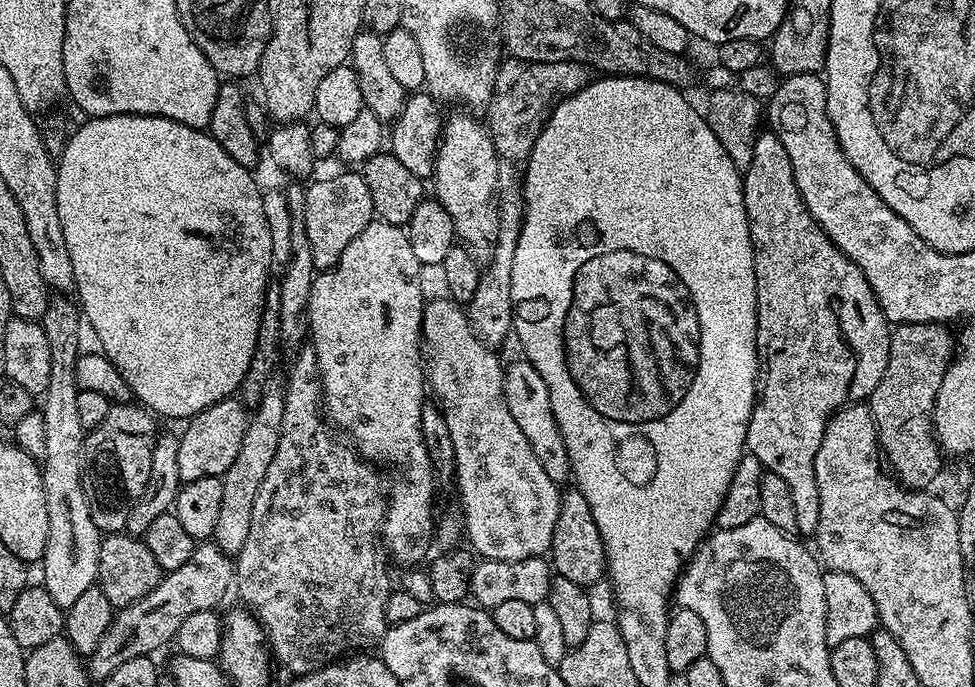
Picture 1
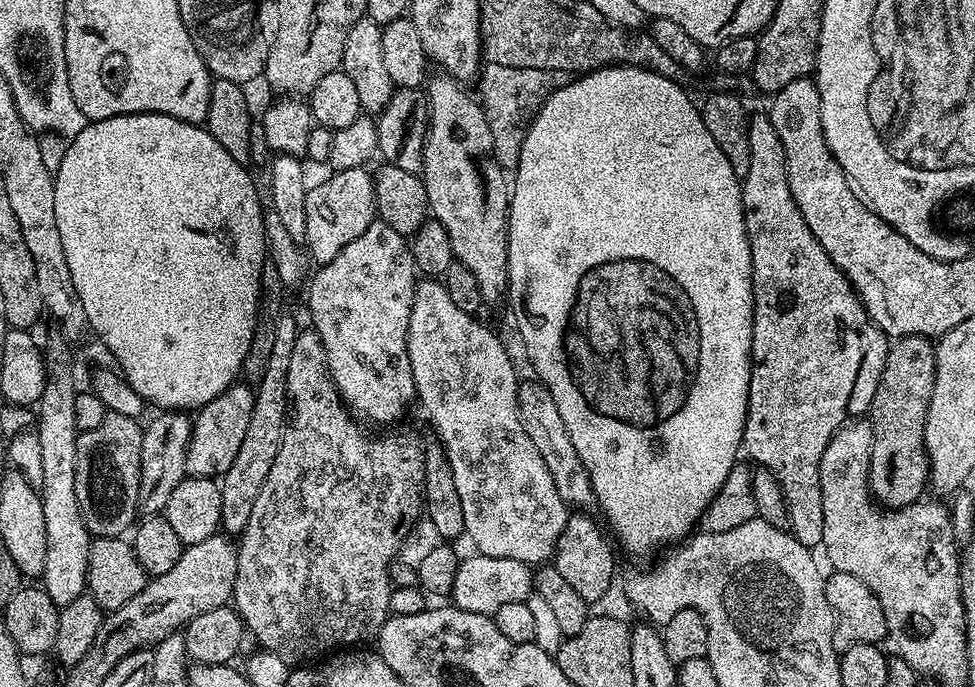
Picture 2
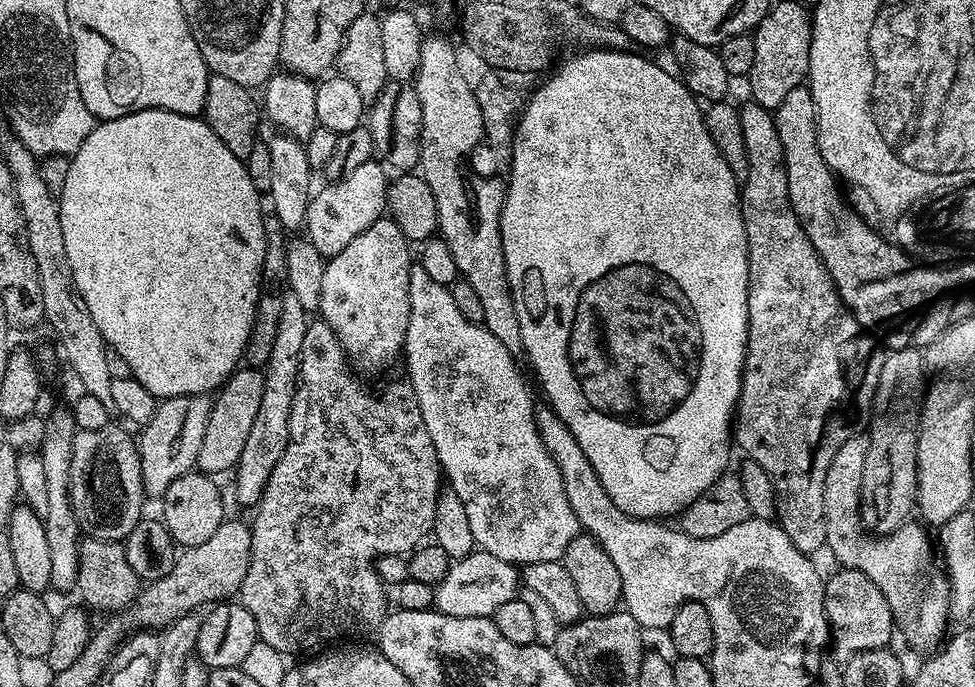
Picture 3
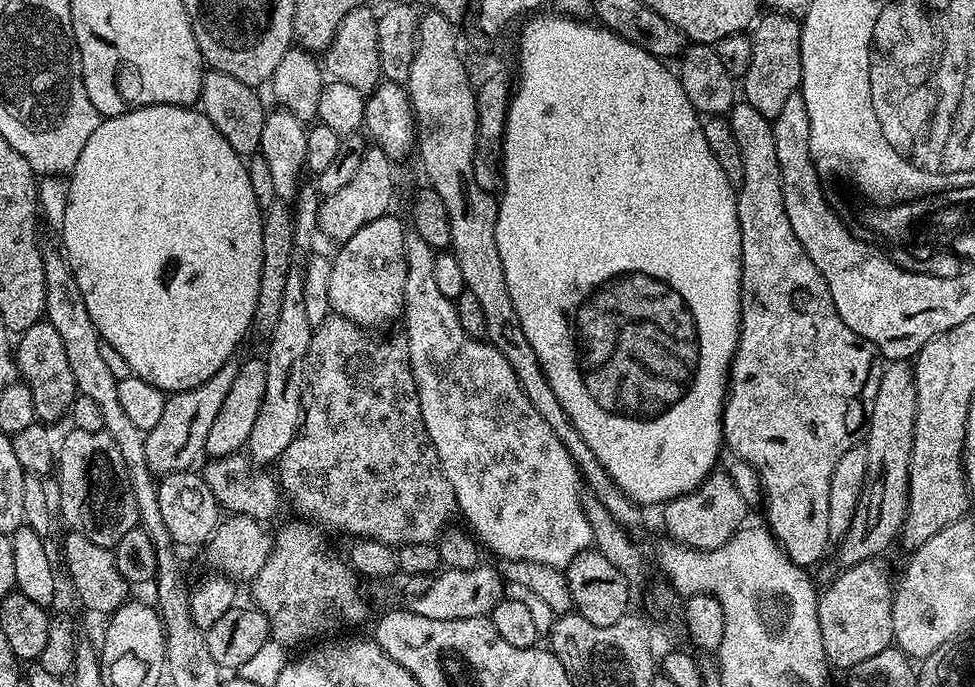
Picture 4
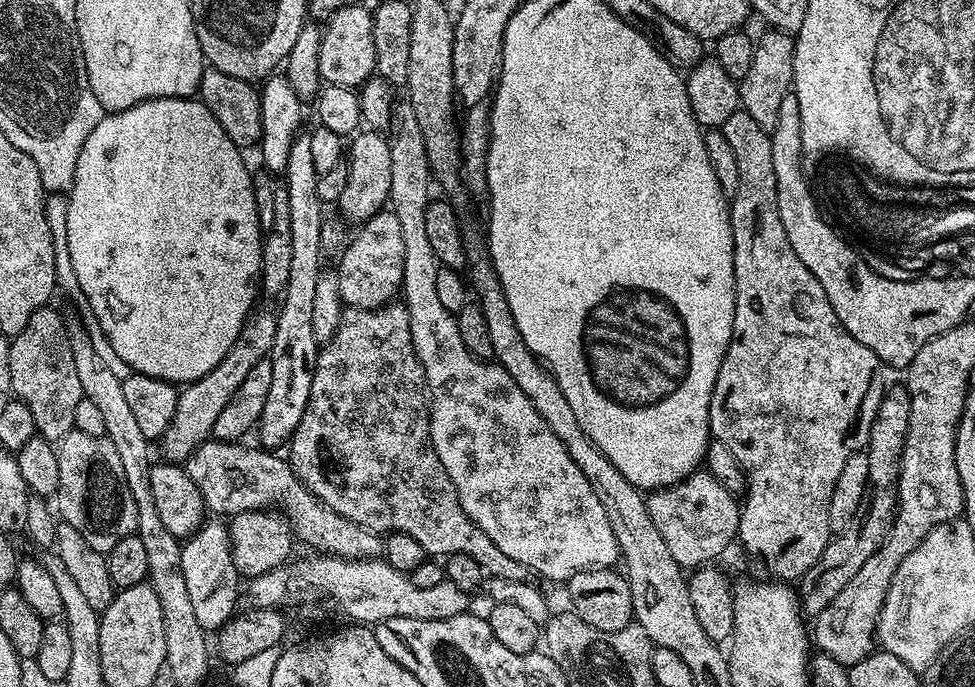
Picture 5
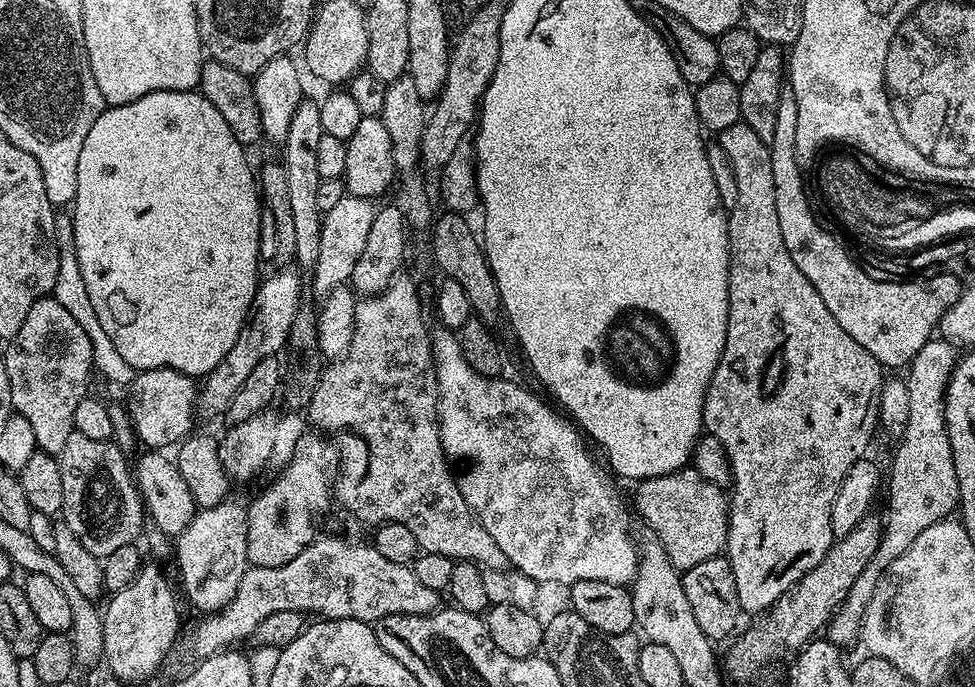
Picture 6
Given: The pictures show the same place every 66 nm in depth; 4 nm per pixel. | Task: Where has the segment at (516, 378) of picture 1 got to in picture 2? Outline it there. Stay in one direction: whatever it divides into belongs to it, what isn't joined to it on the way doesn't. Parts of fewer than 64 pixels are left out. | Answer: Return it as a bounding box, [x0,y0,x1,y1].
[518,378,596,510]

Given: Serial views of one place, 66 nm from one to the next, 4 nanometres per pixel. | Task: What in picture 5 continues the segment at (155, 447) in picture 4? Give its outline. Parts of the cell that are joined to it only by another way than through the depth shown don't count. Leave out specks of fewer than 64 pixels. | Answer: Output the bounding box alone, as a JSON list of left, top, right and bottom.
[160,311,275,463]

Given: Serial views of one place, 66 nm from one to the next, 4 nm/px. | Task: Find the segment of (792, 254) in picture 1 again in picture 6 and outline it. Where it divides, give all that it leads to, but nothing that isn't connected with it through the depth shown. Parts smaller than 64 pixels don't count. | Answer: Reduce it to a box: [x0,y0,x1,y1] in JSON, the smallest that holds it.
[704,122,886,614]

